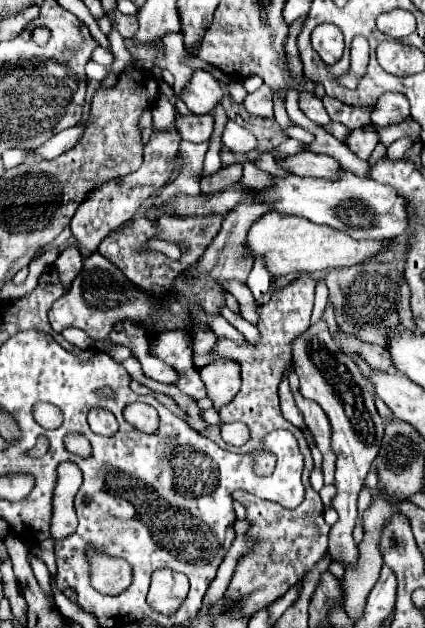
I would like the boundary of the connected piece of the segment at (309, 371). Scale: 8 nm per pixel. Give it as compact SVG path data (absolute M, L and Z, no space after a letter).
M319 320L311 326L303 336L293 342L293 362L295 374L299 376L299 390L305 398L315 400L331 422L331 448L337 454L337 468L335 468L335 488L337 494L331 500L331 506L339 514L339 520L331 526L329 532L329 556L333 562L343 566L357 564L359 560L359 546L353 540L353 528L359 518L357 512L357 494L365 482L365 476L379 454L379 444L383 440L383 420L377 414L373 394L361 370L353 358L343 356L337 348L335 340L329 334L327 322Z

